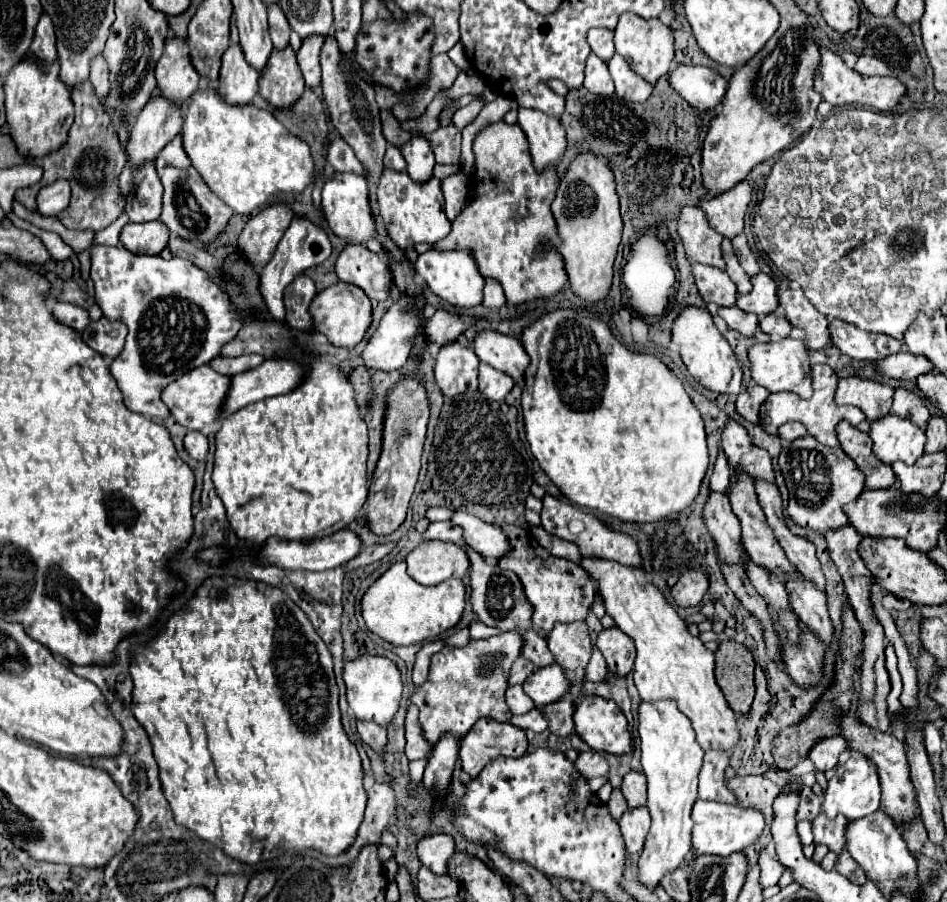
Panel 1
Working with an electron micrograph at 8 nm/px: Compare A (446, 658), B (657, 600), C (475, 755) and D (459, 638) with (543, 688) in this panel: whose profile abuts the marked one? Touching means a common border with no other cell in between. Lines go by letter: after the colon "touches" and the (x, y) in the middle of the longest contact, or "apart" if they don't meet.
A: apart
B: apart
C: apart
D: apart

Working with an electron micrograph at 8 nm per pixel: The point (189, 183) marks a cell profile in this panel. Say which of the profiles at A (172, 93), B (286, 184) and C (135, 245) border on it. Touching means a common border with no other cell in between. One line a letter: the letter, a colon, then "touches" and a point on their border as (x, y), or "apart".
A: apart
B: touches (202, 177)
C: touches (165, 225)

